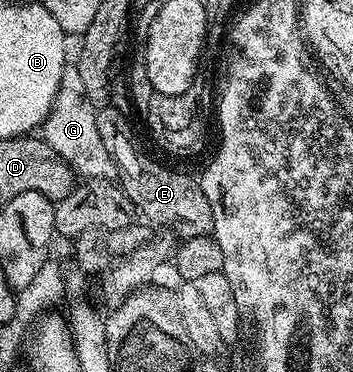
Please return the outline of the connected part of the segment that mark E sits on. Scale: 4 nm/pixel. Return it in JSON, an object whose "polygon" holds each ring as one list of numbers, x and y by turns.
{"polygon":[[107,104,98,110,96,128,104,140,104,148,108,148,108,152,114,157,117,177,119,179,122,177,120,179,122,189,130,197,130,203,134,205,135,211,141,217,143,214,147,218,143,218,147,223,155,227,163,226,166,229,163,231,182,240,213,235,212,208,208,204,208,196,204,196,197,177,189,178,178,170,169,170,168,167,161,166,156,159,141,154,134,147,129,120,114,107,114,104]]}

